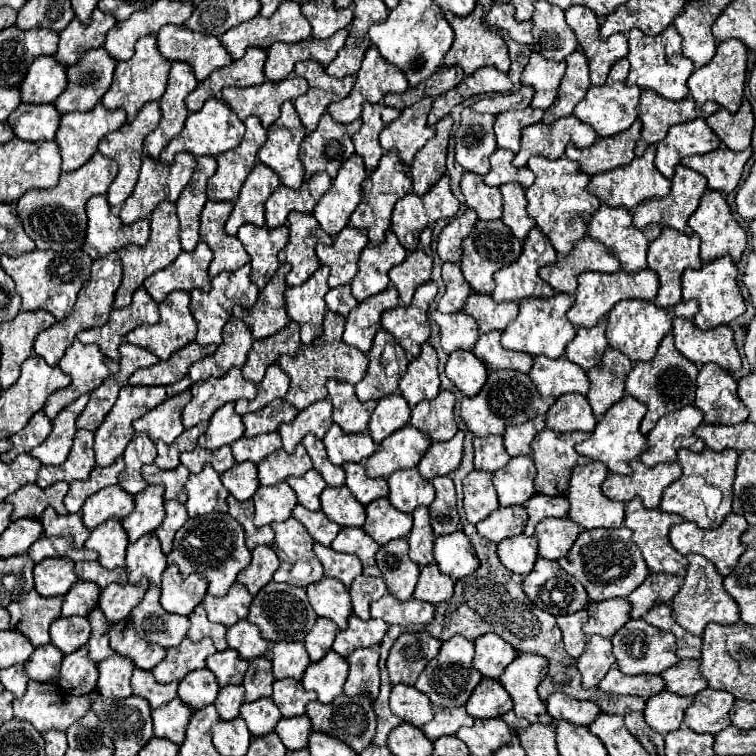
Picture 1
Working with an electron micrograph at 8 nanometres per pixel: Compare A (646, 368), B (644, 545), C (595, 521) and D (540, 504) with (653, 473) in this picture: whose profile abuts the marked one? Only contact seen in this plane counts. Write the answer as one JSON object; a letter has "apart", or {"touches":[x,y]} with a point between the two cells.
{"A":"apart","B":{"touches":[642,503]},"C":{"touches":[605,495]},"D":"apart"}

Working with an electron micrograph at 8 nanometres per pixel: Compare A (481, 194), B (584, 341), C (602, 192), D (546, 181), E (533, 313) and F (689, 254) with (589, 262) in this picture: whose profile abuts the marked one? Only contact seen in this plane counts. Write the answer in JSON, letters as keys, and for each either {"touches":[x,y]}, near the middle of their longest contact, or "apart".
{"A":"apart","B":"apart","C":"apart","D":{"touches":[573,247]},"E":{"touches":[565,293]},"F":"apart"}

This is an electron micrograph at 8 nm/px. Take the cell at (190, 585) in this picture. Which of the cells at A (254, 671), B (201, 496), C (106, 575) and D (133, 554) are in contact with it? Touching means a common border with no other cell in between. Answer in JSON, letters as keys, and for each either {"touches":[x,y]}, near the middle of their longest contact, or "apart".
{"A":"apart","B":"apart","C":"apart","D":{"touches":[162,574]}}

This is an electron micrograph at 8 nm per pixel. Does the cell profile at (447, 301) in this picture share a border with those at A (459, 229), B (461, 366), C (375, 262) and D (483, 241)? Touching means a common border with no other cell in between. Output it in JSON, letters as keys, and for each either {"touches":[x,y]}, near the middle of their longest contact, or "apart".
{"A":{"touches":[452,262]},"B":"apart","C":"apart","D":{"touches":[464,278]}}

